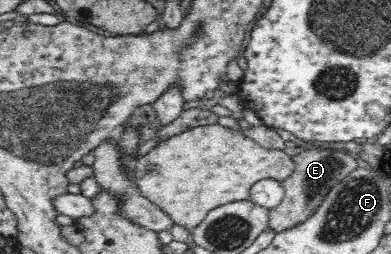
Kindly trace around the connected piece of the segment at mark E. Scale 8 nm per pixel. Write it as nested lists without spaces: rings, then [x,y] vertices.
[[[312,148],[303,150],[291,158],[295,163],[295,168],[293,168],[291,176],[280,182],[285,189],[283,200],[275,208],[268,209],[268,226],[276,233],[283,232],[299,222],[305,222],[317,210],[317,206],[321,204],[325,194],[337,182],[357,170],[359,164],[354,154],[346,154],[337,149]]]

